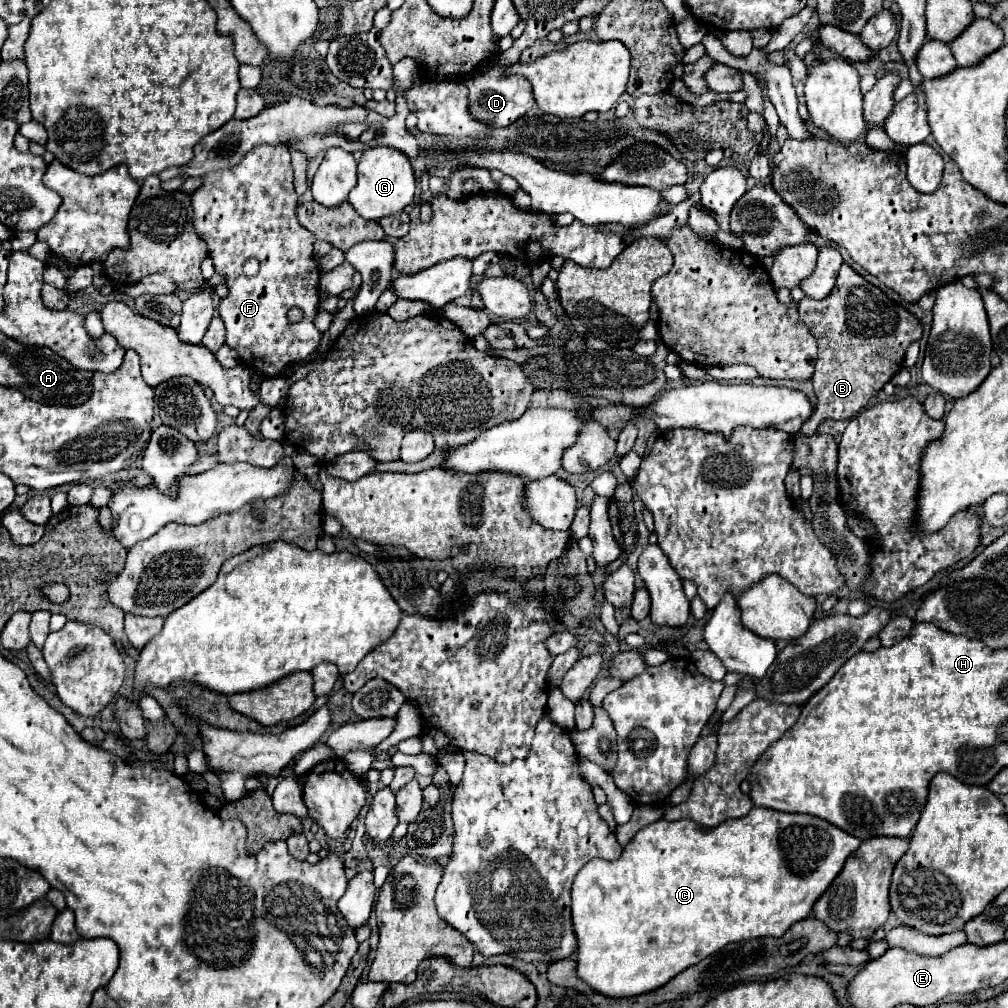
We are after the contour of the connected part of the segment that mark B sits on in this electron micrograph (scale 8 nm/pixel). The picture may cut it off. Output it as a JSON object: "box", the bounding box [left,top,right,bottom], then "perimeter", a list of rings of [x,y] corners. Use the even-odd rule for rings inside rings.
{"box":[798,264,922,436],"perimeter":[[[842,264],[836,286],[824,300],[804,296],[798,312],[818,342],[818,360],[812,378],[818,408],[798,432],[804,436],[812,436],[824,418],[850,420],[860,414],[904,366],[906,348],[922,336],[920,322],[908,310],[866,282],[848,264]]]}

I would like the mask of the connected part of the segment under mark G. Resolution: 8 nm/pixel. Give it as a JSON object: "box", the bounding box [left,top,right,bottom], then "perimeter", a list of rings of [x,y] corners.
{"box":[348,146,416,220],"perimeter":[[[376,146],[364,150],[358,162],[358,184],[350,190],[348,202],[362,218],[380,220],[384,216],[392,216],[404,210],[412,202],[414,188],[416,182],[414,182],[414,170],[410,166],[410,160],[406,160],[402,152],[396,152],[386,146]]]}

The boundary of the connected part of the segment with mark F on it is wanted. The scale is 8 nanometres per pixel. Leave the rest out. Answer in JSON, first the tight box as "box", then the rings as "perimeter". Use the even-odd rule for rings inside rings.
{"box":[190,146,320,376],"perimeter":[[[262,146],[254,148],[236,164],[236,168],[224,168],[224,172],[208,172],[202,176],[202,186],[190,194],[196,234],[208,244],[208,256],[214,262],[216,274],[220,274],[228,286],[228,296],[220,300],[218,314],[226,326],[226,344],[236,350],[254,374],[276,376],[290,362],[302,362],[312,356],[320,342],[320,332],[312,324],[318,308],[318,262],[312,256],[312,244],[316,236],[300,226],[296,220],[298,196],[292,184],[292,164],[286,146]],[[256,258],[260,268],[254,276],[246,276],[242,266],[246,260]],[[300,308],[304,318],[300,322],[288,320],[288,310]]]}

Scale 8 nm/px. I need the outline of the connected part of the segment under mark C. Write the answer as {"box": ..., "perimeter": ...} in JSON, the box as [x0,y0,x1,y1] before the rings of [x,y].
{"box":[572,808,860,998],"perimeter":[[[752,808],[752,812],[738,820],[722,822],[714,828],[704,828],[692,820],[658,820],[652,822],[636,832],[632,842],[624,846],[624,852],[618,860],[602,860],[596,858],[588,862],[576,876],[572,886],[572,920],[574,920],[574,932],[578,938],[578,976],[590,984],[596,992],[610,996],[610,998],[628,998],[652,992],[660,986],[664,986],[668,980],[678,976],[678,972],[690,968],[692,964],[698,964],[706,956],[718,952],[726,944],[750,940],[750,938],[762,938],[762,936],[782,936],[794,922],[800,922],[812,914],[814,902],[828,890],[832,880],[840,874],[846,858],[856,852],[860,846],[860,840],[856,836],[850,836],[848,832],[836,828],[834,824],[814,818],[810,814],[784,814],[768,808]]]}

